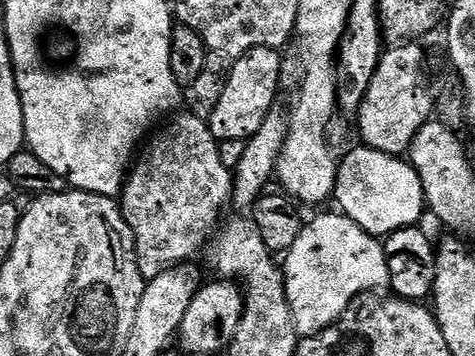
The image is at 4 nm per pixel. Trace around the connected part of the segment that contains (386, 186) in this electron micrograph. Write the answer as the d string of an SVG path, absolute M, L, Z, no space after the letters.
M349 153L340 158L337 166L337 186L333 188L336 208L350 217L363 231L384 239L389 234L416 226L421 216L426 216L425 192L419 175L408 160L386 153Z

